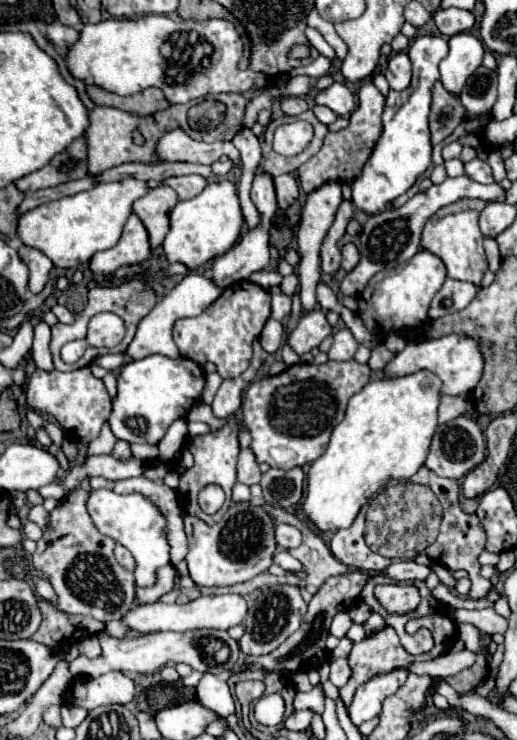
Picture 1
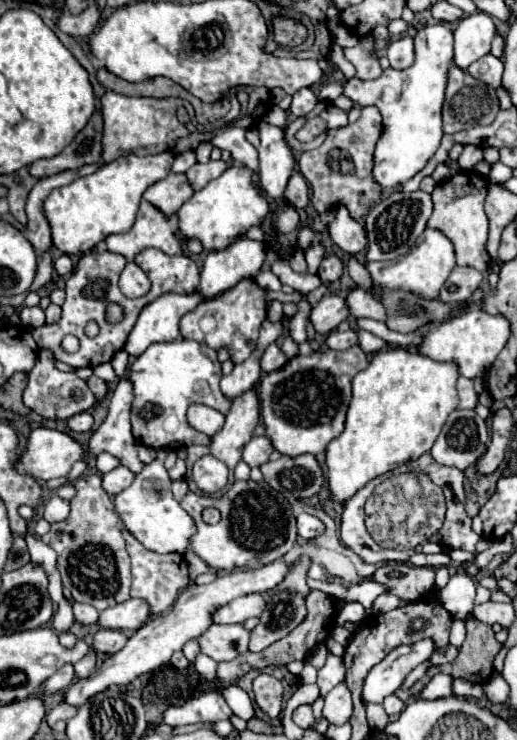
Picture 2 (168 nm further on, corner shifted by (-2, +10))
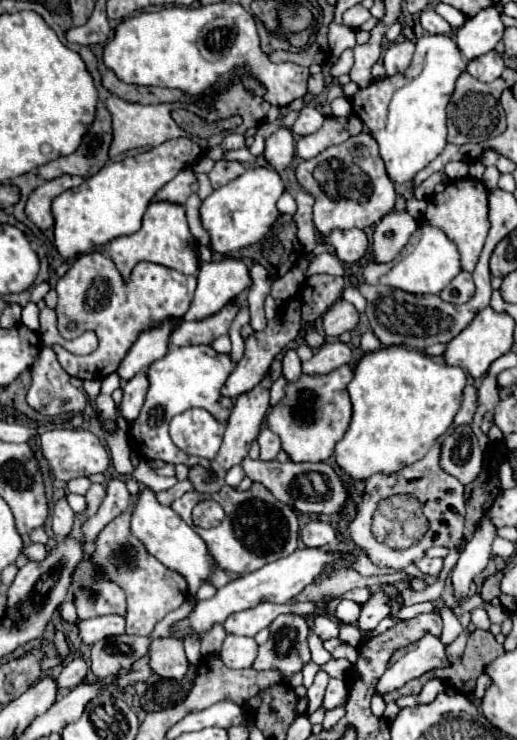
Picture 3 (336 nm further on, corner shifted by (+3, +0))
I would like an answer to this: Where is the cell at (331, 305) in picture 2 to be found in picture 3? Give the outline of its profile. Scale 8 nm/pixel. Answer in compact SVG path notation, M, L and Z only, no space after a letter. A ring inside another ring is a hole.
M340 299L338 303L334 303L334 307L330 307L330 311L326 311L326 315L322 315L322 329L326 337L338 337L344 331L352 331L358 325L358 313L356 309Z

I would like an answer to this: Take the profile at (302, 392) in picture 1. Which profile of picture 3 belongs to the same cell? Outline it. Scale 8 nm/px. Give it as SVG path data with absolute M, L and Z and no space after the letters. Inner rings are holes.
M342 365L326 375L306 375L302 373L296 381L288 381L284 397L268 409L266 421L268 429L274 431L282 441L282 451L290 461L326 461L334 445L342 439L348 429L352 405L346 391L346 385L354 377L350 365Z

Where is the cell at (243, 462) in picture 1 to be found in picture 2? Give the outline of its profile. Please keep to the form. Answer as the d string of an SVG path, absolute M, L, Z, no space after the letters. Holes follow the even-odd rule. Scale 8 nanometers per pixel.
M253 437L243 449L243 461L249 467L259 467L269 461L271 451L273 451L273 445L271 445L269 437Z

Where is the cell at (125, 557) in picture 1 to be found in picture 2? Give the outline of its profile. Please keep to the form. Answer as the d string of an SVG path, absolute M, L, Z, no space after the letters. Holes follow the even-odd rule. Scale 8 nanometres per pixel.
M121 529L123 539L127 543L127 551L131 557L131 569L133 569L133 587L131 587L131 597L139 597L145 599L149 605L149 613L151 615L159 615L171 609L171 605L175 603L175 599L179 597L179 593L183 589L187 589L189 585L189 573L187 573L187 561L183 555L179 553L155 553L145 549L127 529Z

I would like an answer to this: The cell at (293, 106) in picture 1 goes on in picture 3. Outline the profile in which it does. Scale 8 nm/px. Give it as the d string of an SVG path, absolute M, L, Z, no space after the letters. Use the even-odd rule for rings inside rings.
M306 105L306 107L300 109L298 119L296 119L294 127L292 127L292 133L296 133L296 135L310 135L310 133L318 131L322 121L324 121L324 115L314 105Z

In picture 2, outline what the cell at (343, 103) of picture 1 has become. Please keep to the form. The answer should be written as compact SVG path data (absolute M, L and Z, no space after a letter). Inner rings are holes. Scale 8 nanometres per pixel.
M443 25L423 27L415 35L415 63L407 69L385 69L381 77L363 81L351 79L345 83L343 95L361 107L373 105L383 117L383 133L375 149L373 175L385 189L403 185L417 175L435 155L441 137L441 109L445 101L447 71L453 65L453 31Z

